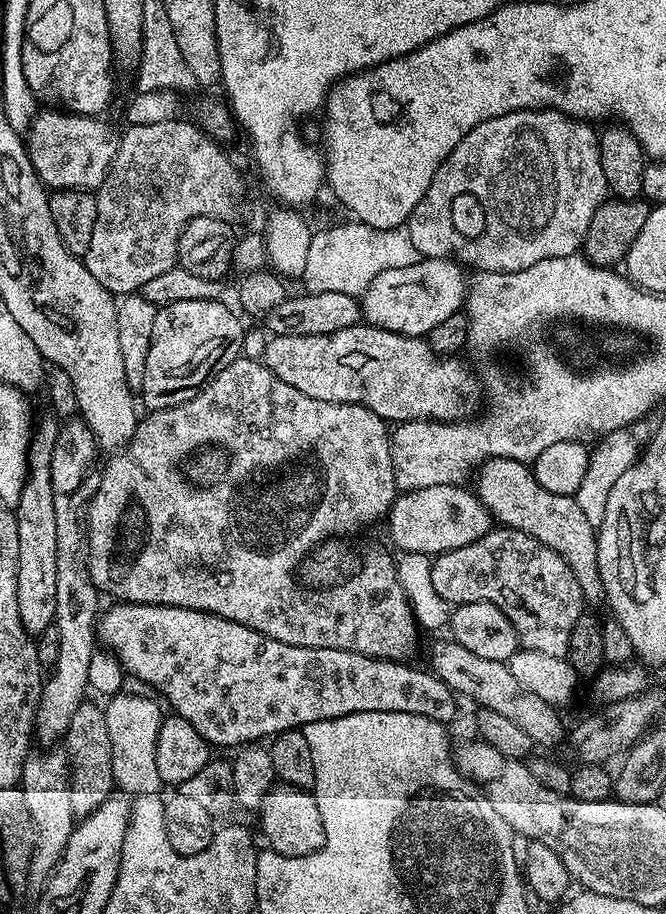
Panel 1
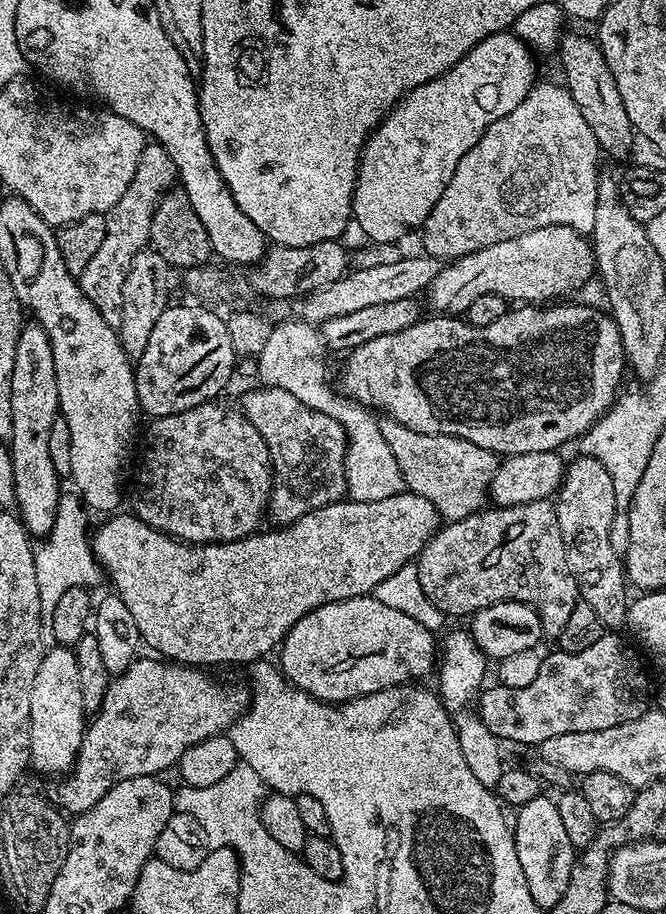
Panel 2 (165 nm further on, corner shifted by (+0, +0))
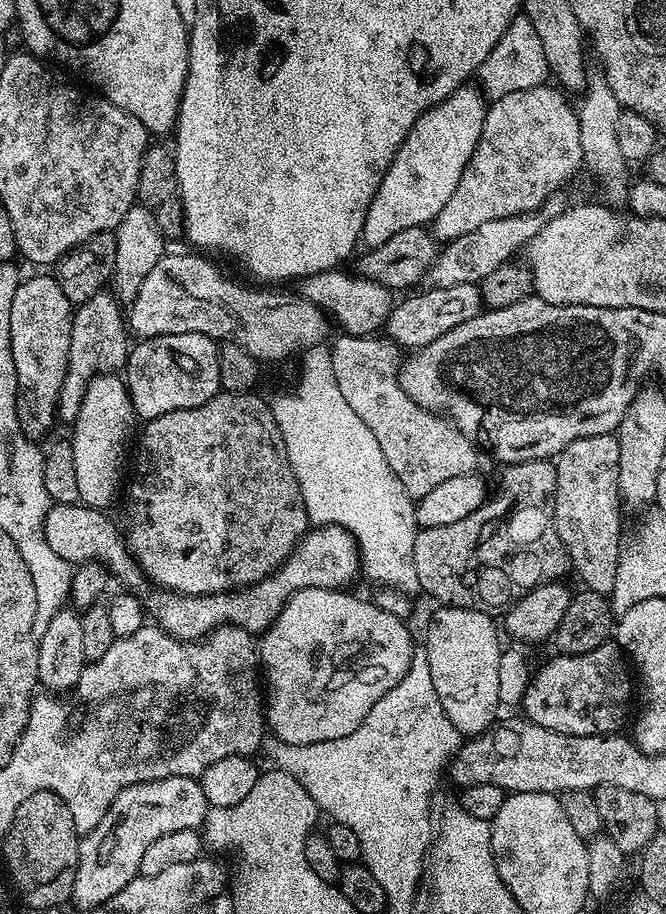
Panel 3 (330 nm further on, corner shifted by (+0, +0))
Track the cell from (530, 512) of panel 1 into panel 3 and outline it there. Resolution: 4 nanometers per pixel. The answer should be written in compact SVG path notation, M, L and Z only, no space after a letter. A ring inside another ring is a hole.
M348 333L338 335L330 346L331 365L342 398L358 418L365 422L378 439L382 454L402 482L406 494L419 498L430 494L434 486L450 478L466 476L477 471L477 445L447 415L423 408L410 398L400 384L399 368L404 361L400 345L389 337Z

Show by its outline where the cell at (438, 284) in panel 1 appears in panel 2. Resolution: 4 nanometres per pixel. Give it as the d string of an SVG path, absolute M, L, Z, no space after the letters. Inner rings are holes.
M542 226L526 234L488 244L485 248L445 263L439 274L428 283L426 295L433 313L464 314L467 313L470 302L474 302L474 298L482 298L482 294L498 294L509 302L552 302L567 297L564 296L567 292L575 293L583 288L584 283L593 279L593 276L592 246L581 233L566 226Z

